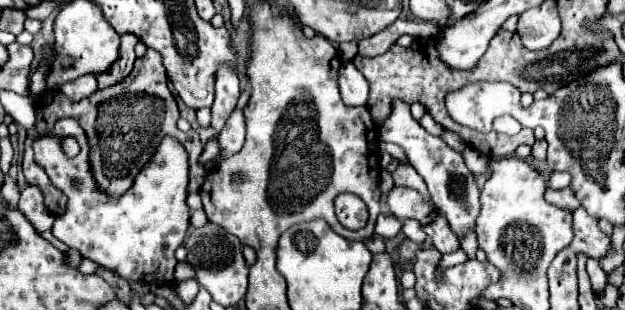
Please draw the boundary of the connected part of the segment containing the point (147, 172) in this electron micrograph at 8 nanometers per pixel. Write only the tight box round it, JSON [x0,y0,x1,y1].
[34,117,190,283]

